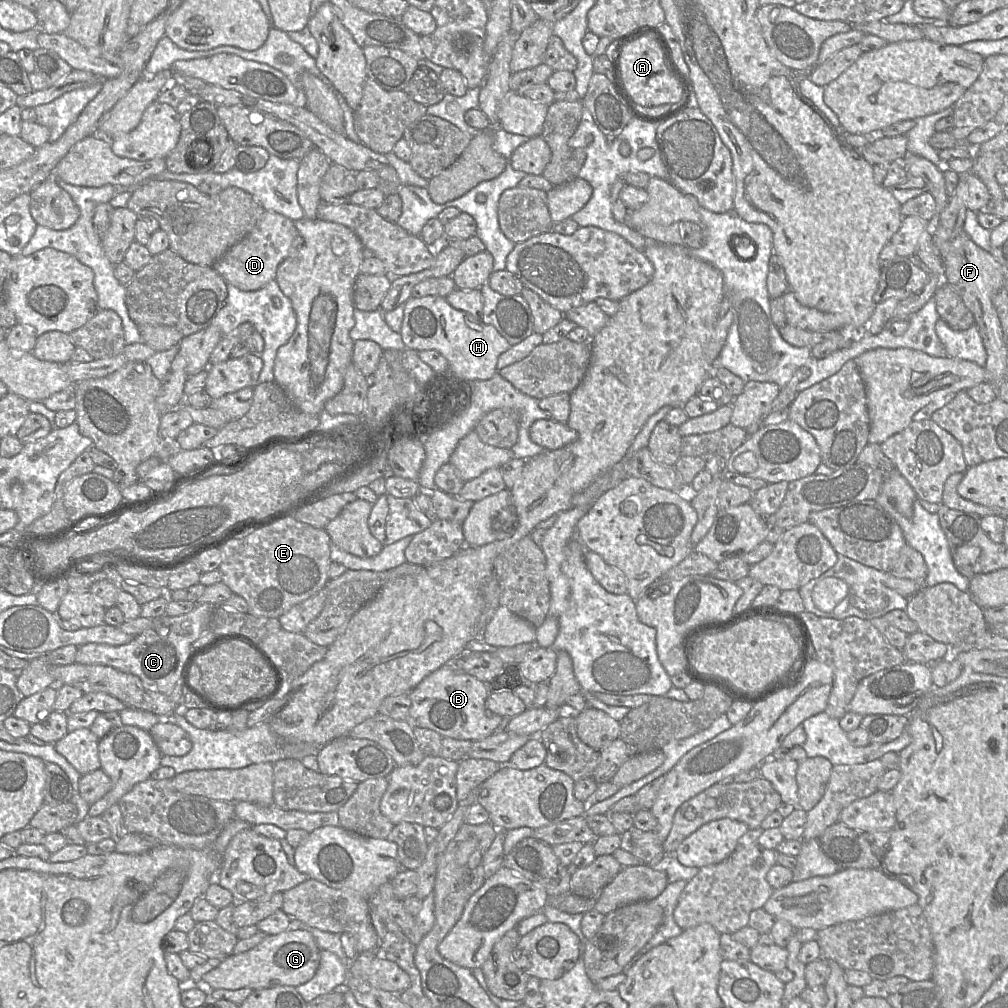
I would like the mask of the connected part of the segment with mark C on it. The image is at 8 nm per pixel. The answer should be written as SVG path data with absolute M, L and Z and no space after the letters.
M209 603L196 604L187 614L175 617L162 616L154 621L154 628L143 631L124 645L111 646L99 643L81 645L76 654L76 663L110 666L137 676L148 689L168 696L175 686L182 682L192 644L208 629L214 608Z

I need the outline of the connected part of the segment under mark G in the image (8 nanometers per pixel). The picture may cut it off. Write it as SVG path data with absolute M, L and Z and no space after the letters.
M303 929L286 930L276 935L267 935L254 948L221 960L220 964L202 977L201 985L214 989L266 989L275 986L297 987L313 978L319 966L319 953L313 935Z

